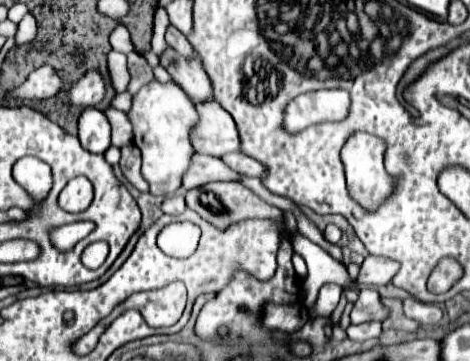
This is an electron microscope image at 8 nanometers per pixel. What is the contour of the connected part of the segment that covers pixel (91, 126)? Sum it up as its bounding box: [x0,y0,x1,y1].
[78,107,110,153]

